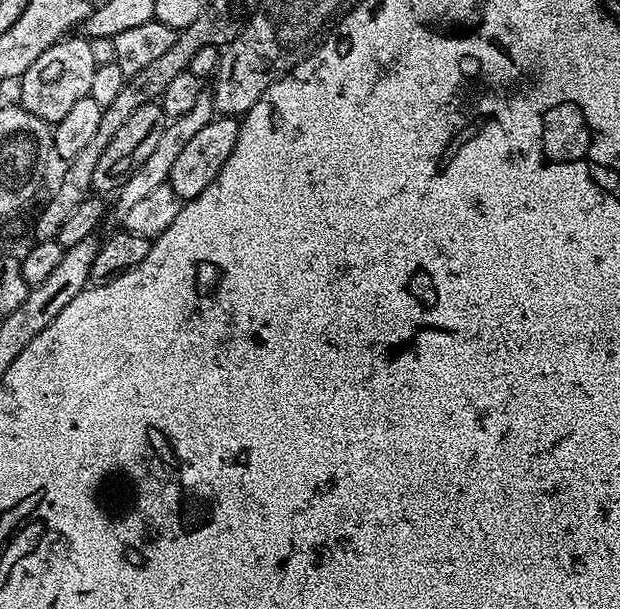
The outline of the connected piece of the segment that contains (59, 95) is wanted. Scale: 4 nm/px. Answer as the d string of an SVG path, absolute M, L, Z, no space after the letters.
M69 35L58 44L42 51L42 55L38 55L34 63L30 63L30 71L18 78L18 104L30 111L30 115L38 115L38 119L43 121L61 121L69 113L73 103L78 103L78 99L88 96L96 67L94 54L90 51L89 38L83 35Z

